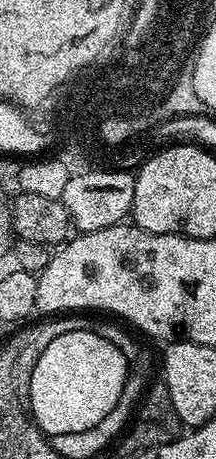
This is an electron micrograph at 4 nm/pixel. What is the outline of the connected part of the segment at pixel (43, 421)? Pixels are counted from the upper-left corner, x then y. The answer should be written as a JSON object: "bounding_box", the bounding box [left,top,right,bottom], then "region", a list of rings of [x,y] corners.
{"bounding_box":[30,331,129,437],"region":[[[94,331],[63,333],[50,341],[50,345],[46,345],[46,349],[38,357],[38,365],[34,365],[34,377],[30,377],[32,418],[49,437],[92,429],[118,405],[129,372],[128,359],[120,352],[119,347],[115,347],[106,337],[100,337]]]}

